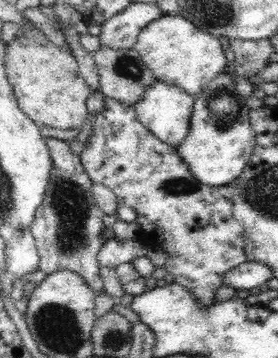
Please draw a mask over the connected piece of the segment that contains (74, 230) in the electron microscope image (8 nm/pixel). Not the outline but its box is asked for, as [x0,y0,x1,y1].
[31,137,113,295]

